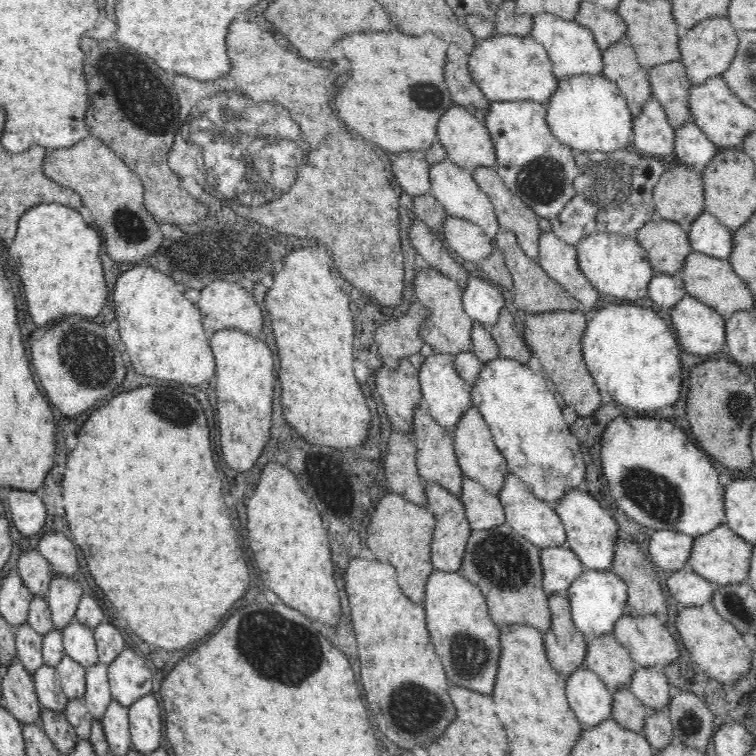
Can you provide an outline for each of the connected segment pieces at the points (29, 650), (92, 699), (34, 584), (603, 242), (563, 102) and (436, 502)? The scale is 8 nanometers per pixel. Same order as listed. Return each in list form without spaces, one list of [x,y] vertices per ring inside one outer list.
[[[22,623],[15,627],[15,647],[17,657],[24,665],[28,674],[34,676],[42,667],[43,662],[43,636],[36,633],[30,624]]]
[[[104,663],[85,669],[85,696],[84,703],[88,707],[93,719],[99,721],[103,717],[106,707],[111,703],[112,695],[107,677],[107,667]]]
[[[39,550],[22,551],[18,557],[17,570],[32,596],[40,595],[44,599],[47,598],[54,573],[49,568],[48,562],[45,562],[44,556],[40,555]]]
[[[593,233],[576,242],[576,260],[581,274],[602,296],[614,296],[623,302],[635,304],[648,294],[648,282],[653,276],[653,268],[648,253],[633,235],[625,237],[616,233]]]
[[[581,73],[557,80],[556,89],[545,106],[545,122],[552,134],[573,150],[612,152],[632,148],[632,120],[624,93],[603,74]]]
[[[423,481],[425,498],[428,499],[428,508],[434,513],[436,521],[433,531],[433,538],[430,544],[430,558],[435,570],[446,572],[460,572],[461,558],[464,556],[465,545],[469,538],[472,528],[465,518],[464,506],[457,496],[445,489],[443,486],[432,481]]]

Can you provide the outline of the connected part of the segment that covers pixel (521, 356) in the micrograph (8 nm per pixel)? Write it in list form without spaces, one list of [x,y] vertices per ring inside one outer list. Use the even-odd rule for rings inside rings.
[[[506,308],[500,310],[498,321],[491,327],[491,334],[498,345],[499,356],[512,356],[513,360],[528,364],[530,360],[530,350],[524,340],[516,334],[514,318]]]

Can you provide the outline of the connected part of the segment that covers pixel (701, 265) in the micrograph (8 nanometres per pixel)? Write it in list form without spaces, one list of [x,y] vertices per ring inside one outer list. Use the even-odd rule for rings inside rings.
[[[693,250],[685,257],[680,276],[686,293],[718,312],[724,320],[732,317],[737,310],[752,312],[754,308],[755,295],[744,280],[732,270],[728,260],[722,260]]]

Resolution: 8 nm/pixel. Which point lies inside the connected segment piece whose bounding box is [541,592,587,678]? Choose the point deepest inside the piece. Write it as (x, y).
(564, 646)

